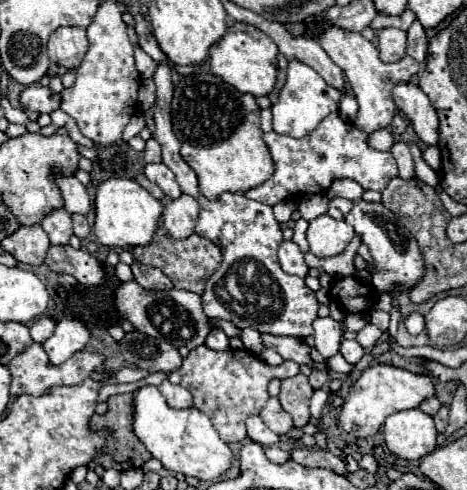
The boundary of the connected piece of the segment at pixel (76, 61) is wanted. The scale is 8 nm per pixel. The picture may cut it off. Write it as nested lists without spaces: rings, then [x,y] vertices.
[[[66,26],[52,32],[48,40],[50,62],[64,66],[66,70],[76,70],[88,52],[88,38],[82,28]]]

